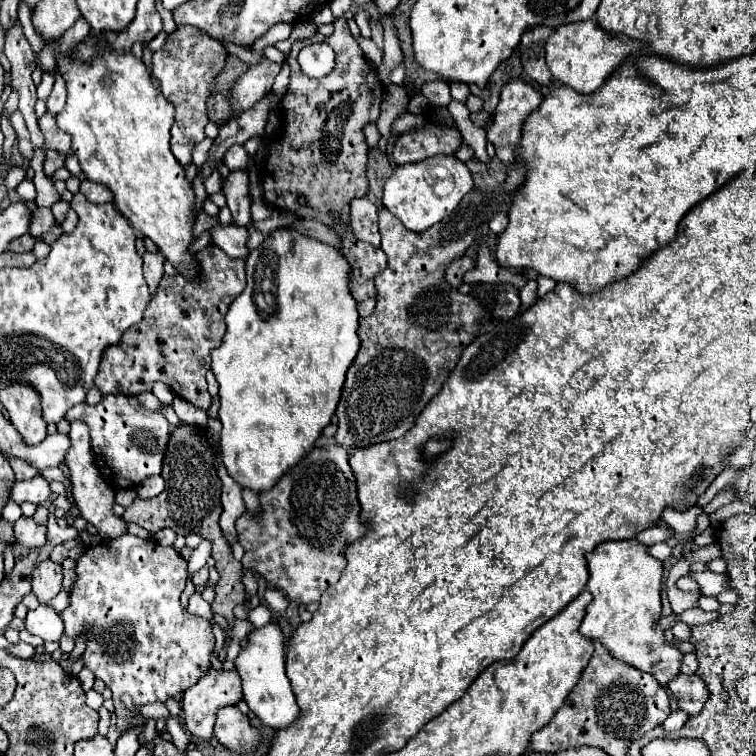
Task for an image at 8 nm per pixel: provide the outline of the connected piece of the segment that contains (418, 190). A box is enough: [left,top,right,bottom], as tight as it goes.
[384,155,472,231]

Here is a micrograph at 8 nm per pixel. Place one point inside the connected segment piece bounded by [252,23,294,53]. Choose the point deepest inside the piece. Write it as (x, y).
(281, 31)

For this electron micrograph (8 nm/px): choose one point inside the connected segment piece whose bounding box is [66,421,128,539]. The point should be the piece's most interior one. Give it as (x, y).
(94, 496)

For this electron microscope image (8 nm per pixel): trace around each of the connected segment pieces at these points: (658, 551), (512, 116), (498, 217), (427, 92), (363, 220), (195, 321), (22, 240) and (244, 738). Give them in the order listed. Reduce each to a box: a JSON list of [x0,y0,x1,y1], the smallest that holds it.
[[648,543,672,561],[488,79,542,166],[488,213,508,235],[421,80,452,107],[350,199,380,247],[96,245,246,411],[8,233,36,253],[214,705,260,755]]

